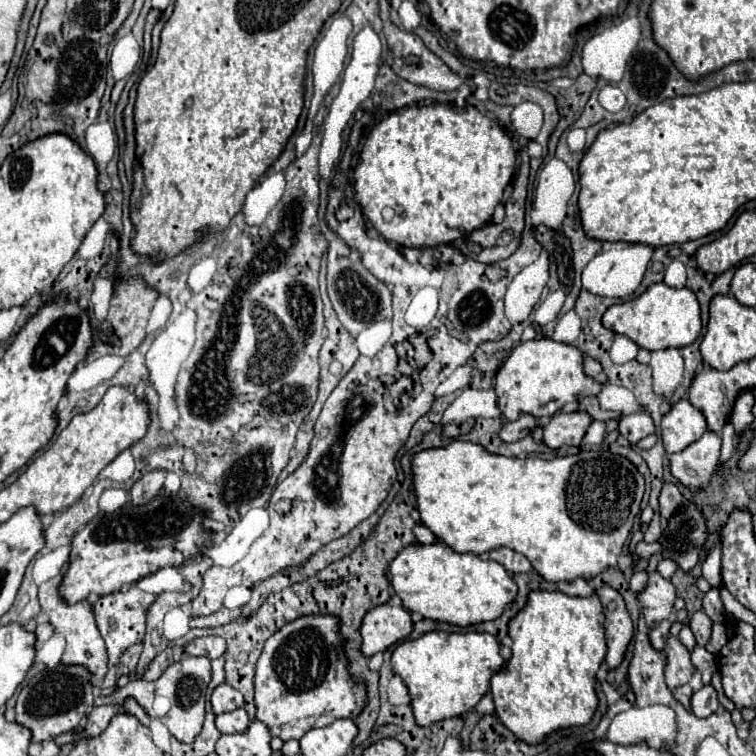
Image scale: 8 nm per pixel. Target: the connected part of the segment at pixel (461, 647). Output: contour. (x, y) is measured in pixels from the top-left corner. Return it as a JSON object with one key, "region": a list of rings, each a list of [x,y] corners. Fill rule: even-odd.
{"region":[[[429,631],[419,639],[403,641],[391,655],[391,667],[407,685],[413,715],[423,727],[471,711],[489,691],[491,677],[503,669],[503,665],[505,661],[499,655],[499,641],[491,633],[483,631]]]}

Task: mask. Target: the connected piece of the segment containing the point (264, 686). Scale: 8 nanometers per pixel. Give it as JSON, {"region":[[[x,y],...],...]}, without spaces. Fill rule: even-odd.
{"region":[[[299,617],[267,639],[257,661],[255,707],[257,721],[267,725],[271,737],[301,739],[313,727],[325,727],[335,719],[355,719],[365,701],[365,685],[353,681],[347,671],[337,617]]]}

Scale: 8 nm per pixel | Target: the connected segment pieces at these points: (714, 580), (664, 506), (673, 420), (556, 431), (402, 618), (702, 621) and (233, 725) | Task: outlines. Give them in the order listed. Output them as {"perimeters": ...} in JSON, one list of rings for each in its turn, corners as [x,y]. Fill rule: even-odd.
{"perimeters":[[[[713,547],[703,563],[703,577],[713,585],[719,587],[721,585],[721,549]]],[[[665,483],[661,493],[659,493],[659,511],[661,511],[661,517],[671,517],[683,503],[683,497],[677,489],[677,485],[673,483]]],[[[679,399],[661,421],[663,445],[667,453],[677,453],[697,441],[705,431],[707,423],[699,409],[695,409],[687,399]]],[[[585,411],[555,413],[551,421],[543,427],[543,443],[551,449],[559,449],[563,445],[579,445],[591,421],[591,415]]],[[[379,605],[365,613],[359,633],[361,633],[361,653],[371,657],[385,651],[389,645],[403,641],[413,631],[411,615],[403,607]]],[[[701,609],[701,611],[697,611],[695,615],[689,617],[689,625],[691,625],[691,629],[693,629],[695,637],[697,637],[697,645],[703,645],[705,647],[707,641],[709,641],[709,637],[711,637],[711,627],[713,627],[711,619]]],[[[243,707],[215,717],[215,727],[221,733],[243,733],[247,729],[247,725],[249,725],[249,719],[247,719],[247,713]]]]}

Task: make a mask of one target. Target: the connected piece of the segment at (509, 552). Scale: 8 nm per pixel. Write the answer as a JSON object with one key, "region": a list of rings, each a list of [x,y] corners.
{"region":[[[497,547],[489,553],[489,557],[497,563],[501,563],[509,573],[527,573],[531,571],[531,563],[525,555],[513,551],[513,549],[507,549],[507,547]]]}

